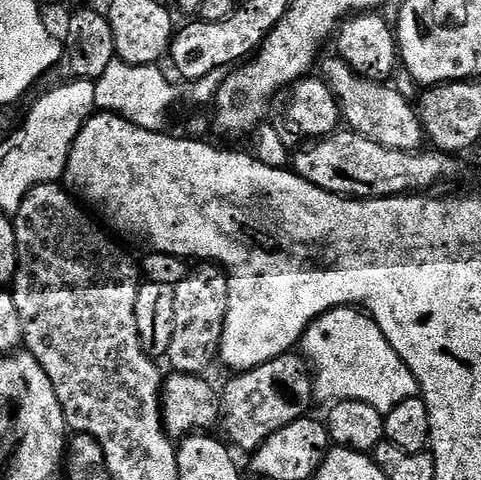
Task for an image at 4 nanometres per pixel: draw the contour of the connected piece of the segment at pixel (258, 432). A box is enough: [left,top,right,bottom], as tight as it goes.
[218,355,314,454]

